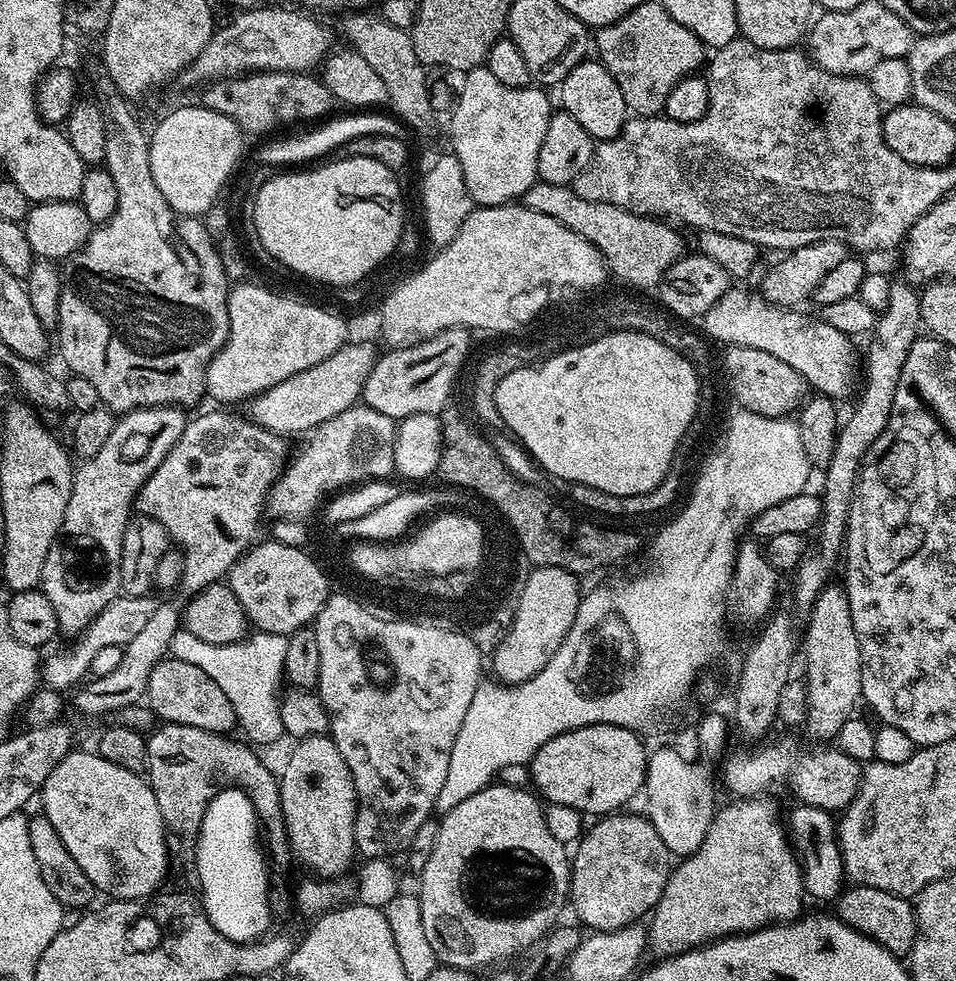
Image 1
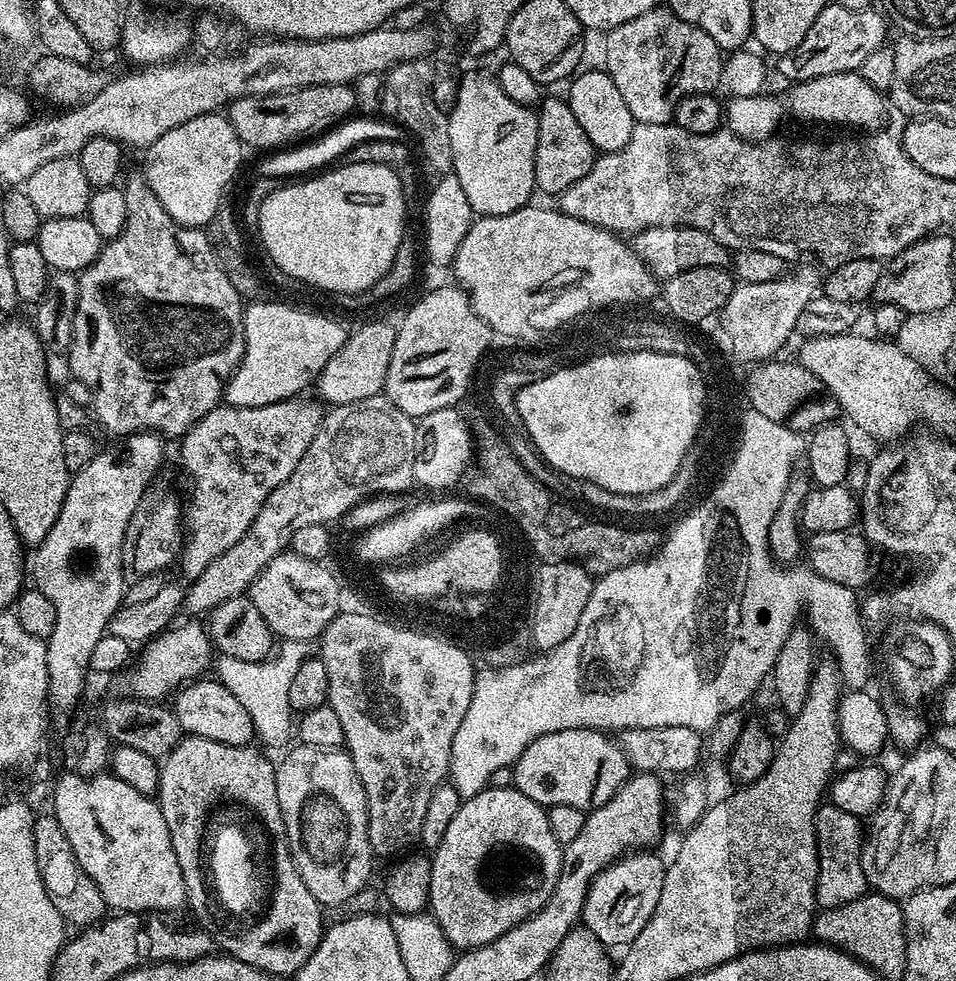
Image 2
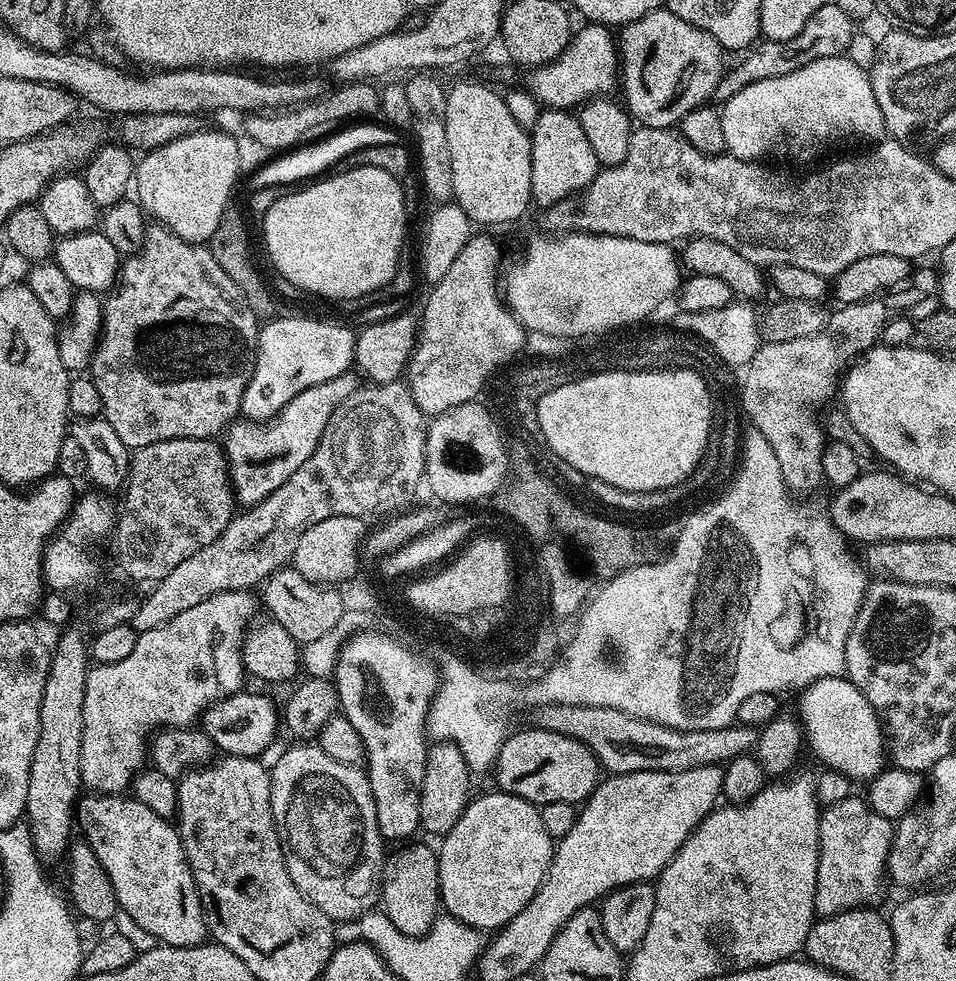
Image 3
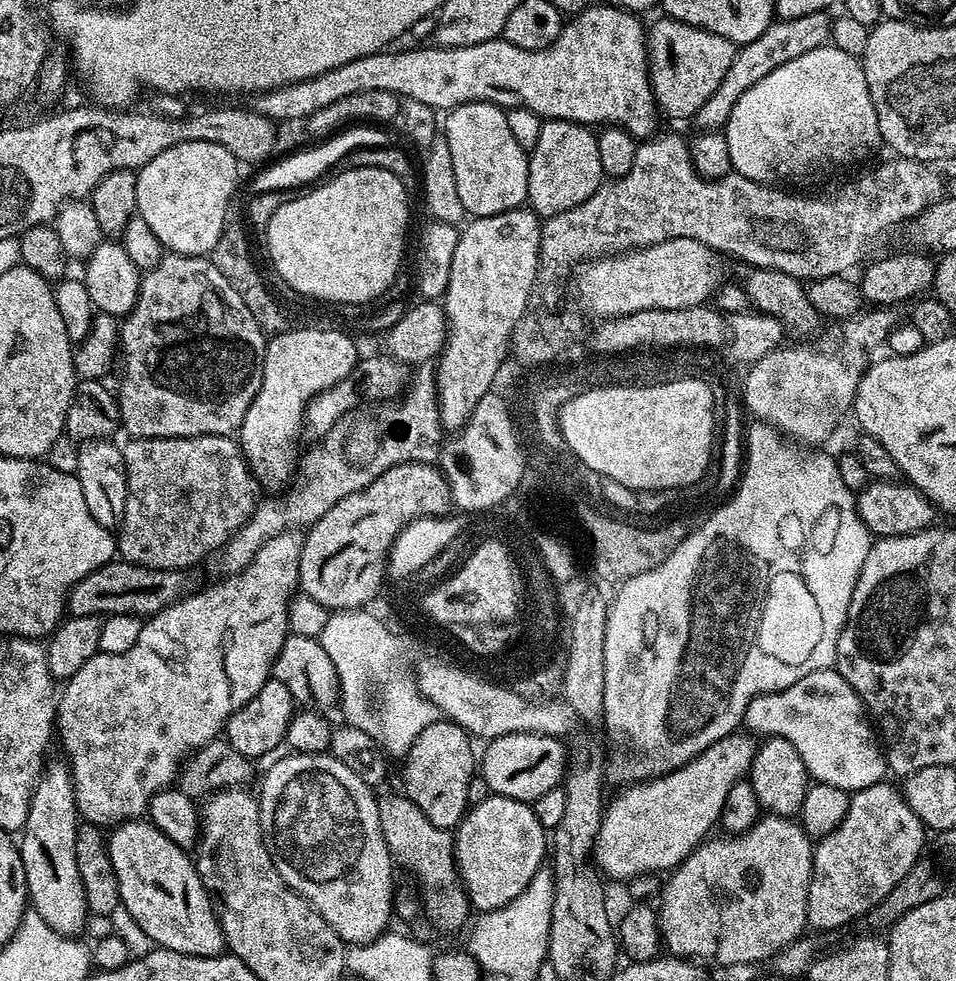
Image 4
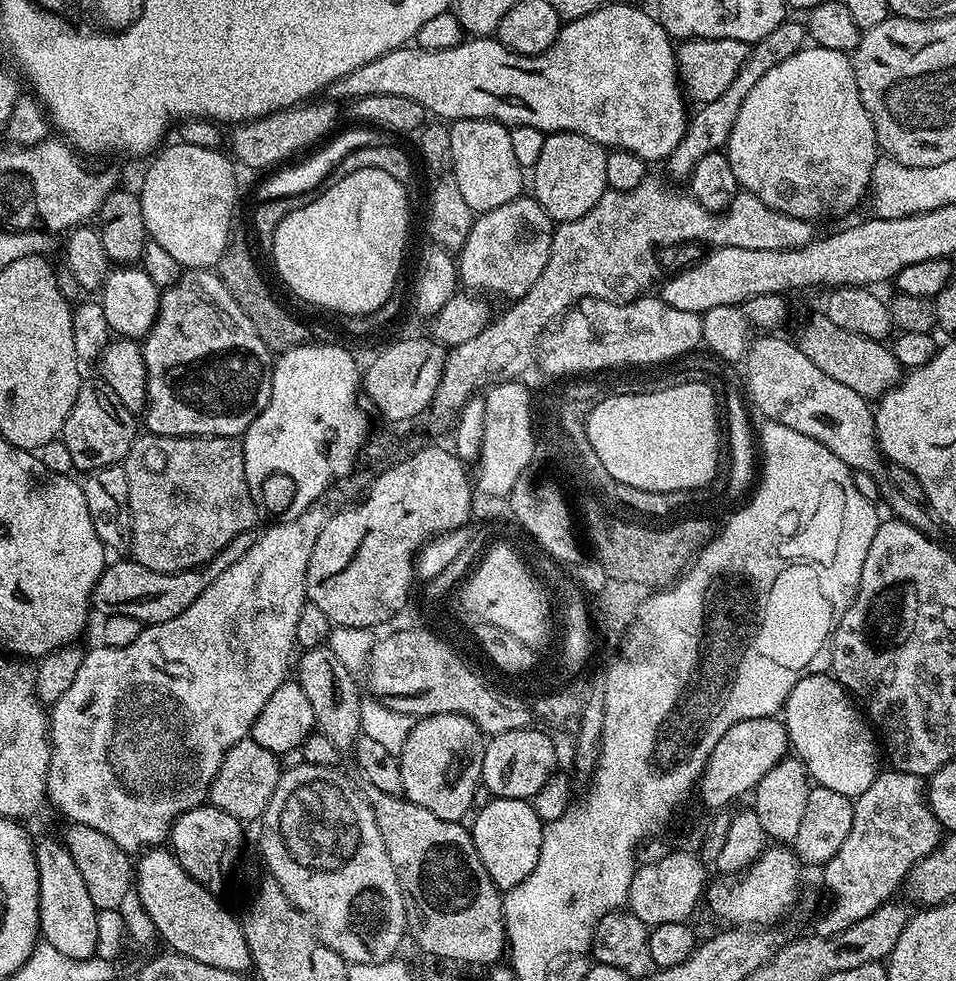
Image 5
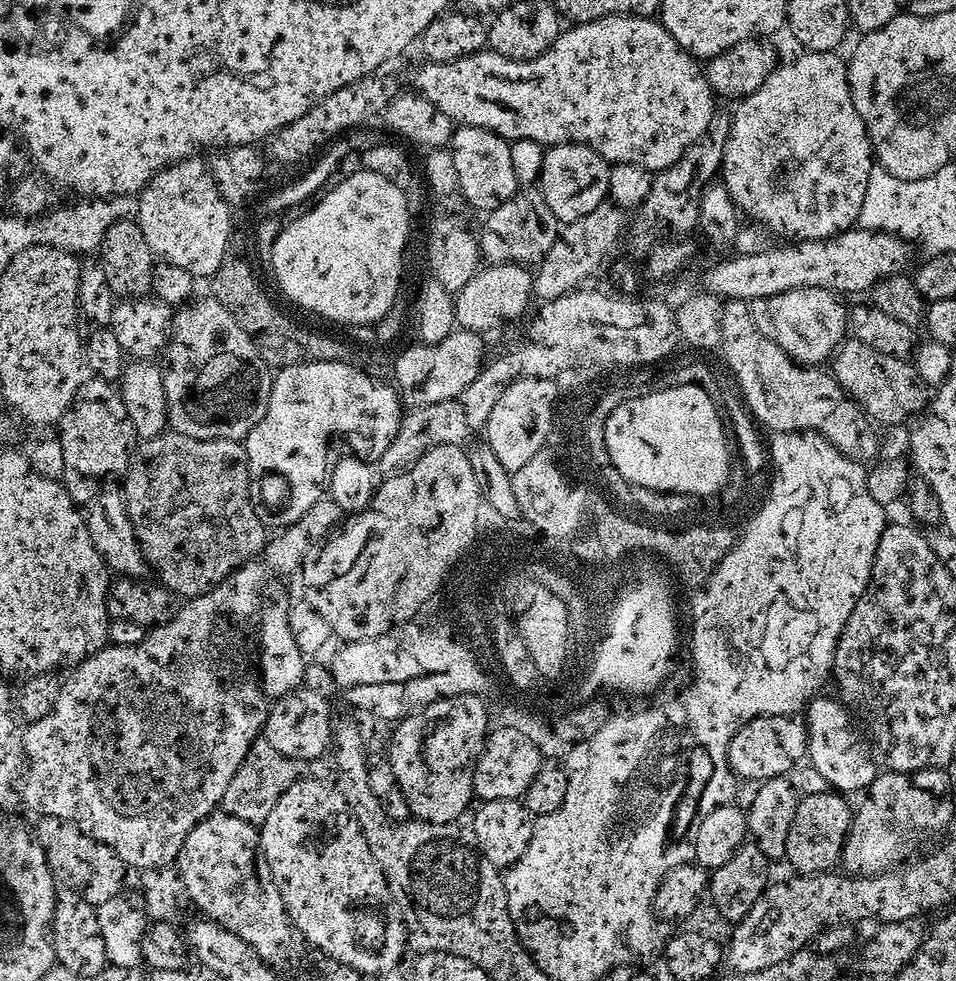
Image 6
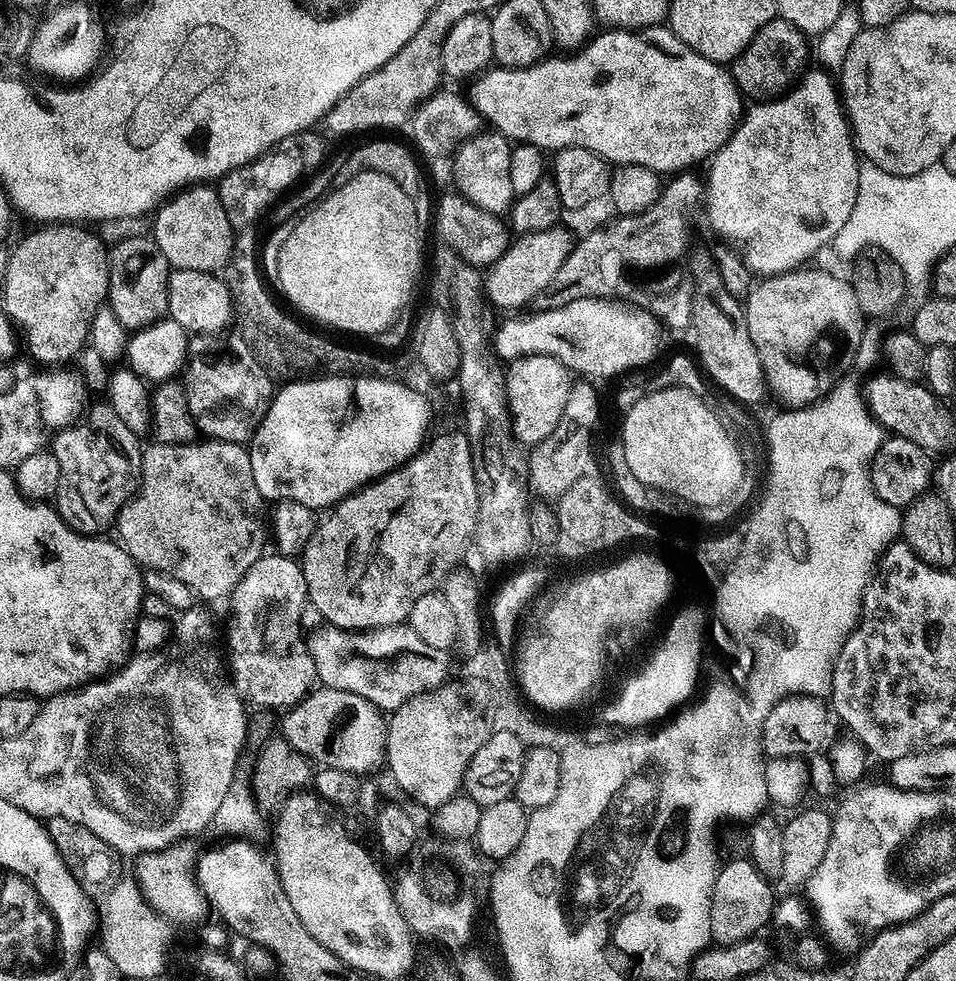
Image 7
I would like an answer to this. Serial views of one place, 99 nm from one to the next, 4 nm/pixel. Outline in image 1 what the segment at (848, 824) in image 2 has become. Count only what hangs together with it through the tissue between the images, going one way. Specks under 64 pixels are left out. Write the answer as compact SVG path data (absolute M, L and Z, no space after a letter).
M800 804L786 816L786 831L792 842L792 851L800 861L804 872L804 890L816 900L835 901L846 887L844 863L840 853L840 842L836 838L837 821L833 813L815 808L809 804Z

